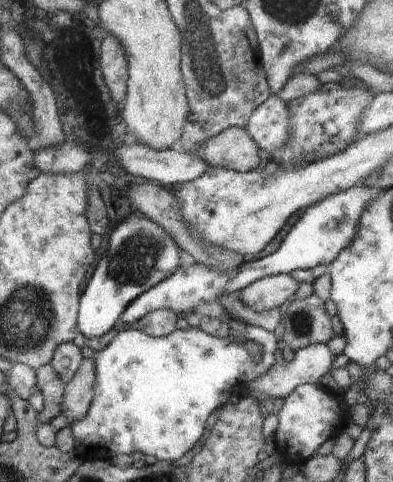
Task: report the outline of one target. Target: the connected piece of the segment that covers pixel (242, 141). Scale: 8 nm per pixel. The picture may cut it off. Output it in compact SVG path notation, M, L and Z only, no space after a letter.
M229 128L205 140L199 157L211 167L250 172L259 164L261 154L261 149L245 129Z

